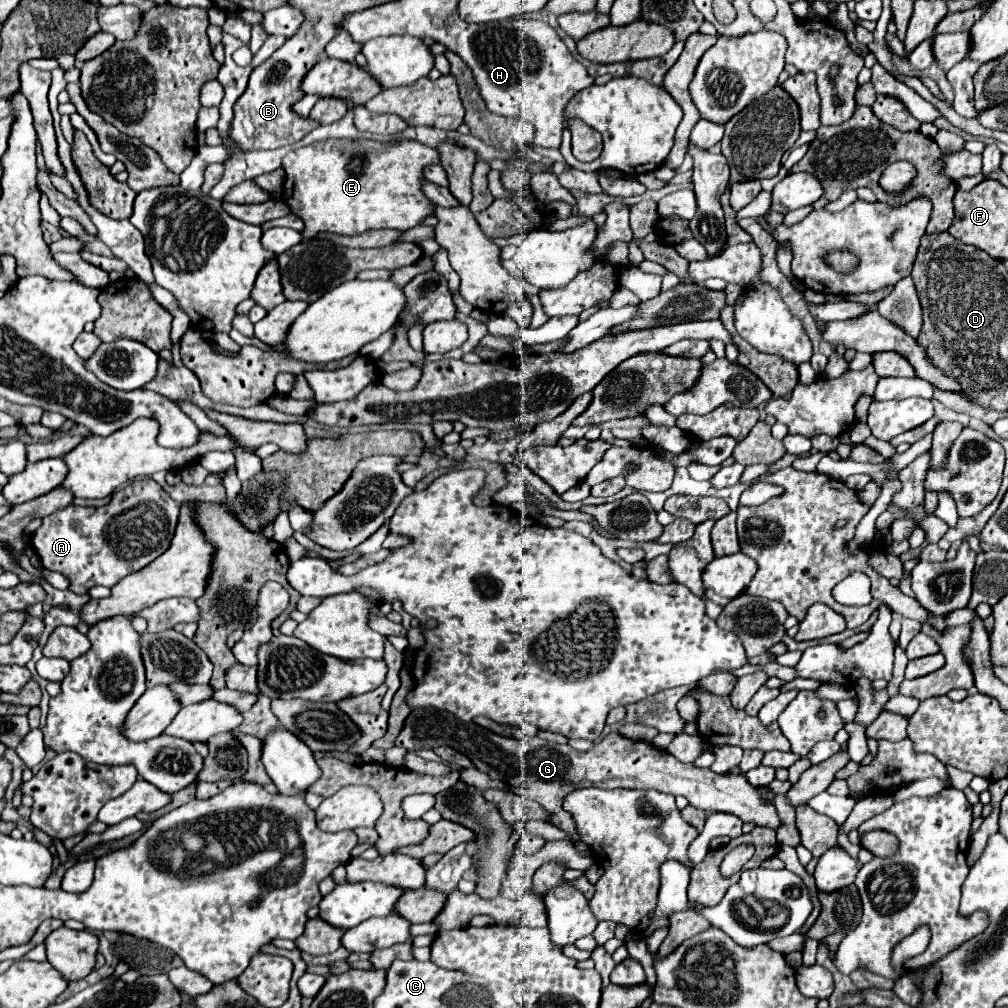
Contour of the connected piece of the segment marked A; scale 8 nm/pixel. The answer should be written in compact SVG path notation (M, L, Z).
M138 479L128 483L124 489L112 493L112 499L104 507L76 507L68 505L62 511L56 511L42 519L40 529L30 537L30 545L36 549L42 567L48 571L58 571L70 581L72 593L88 593L90 587L104 585L114 587L122 577L140 571L156 557L160 557L174 537L178 523L180 505L152 479Z

